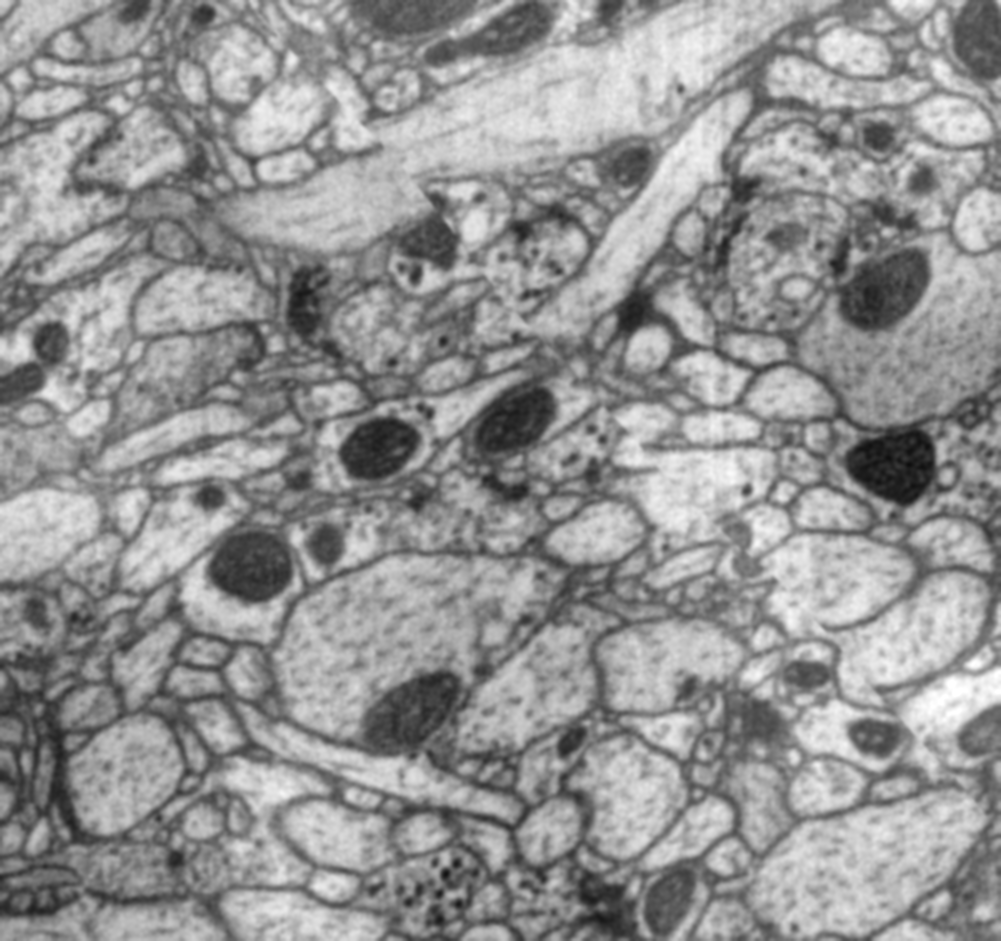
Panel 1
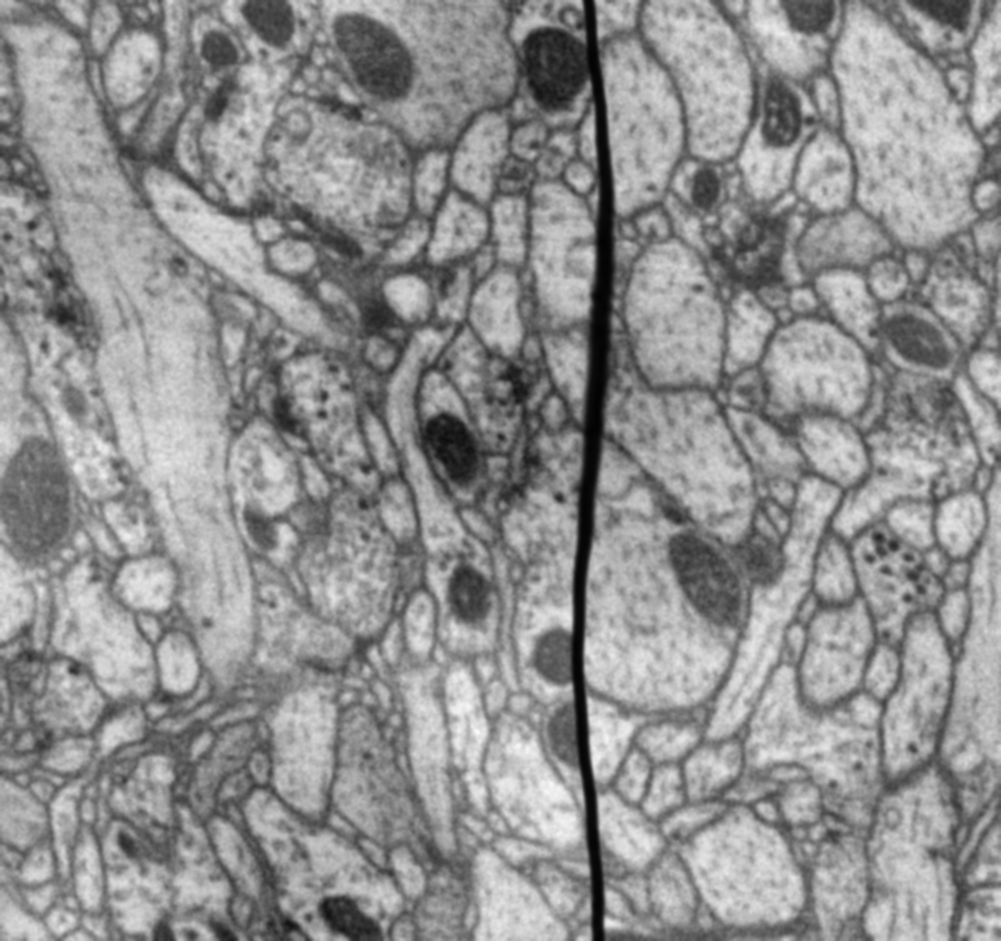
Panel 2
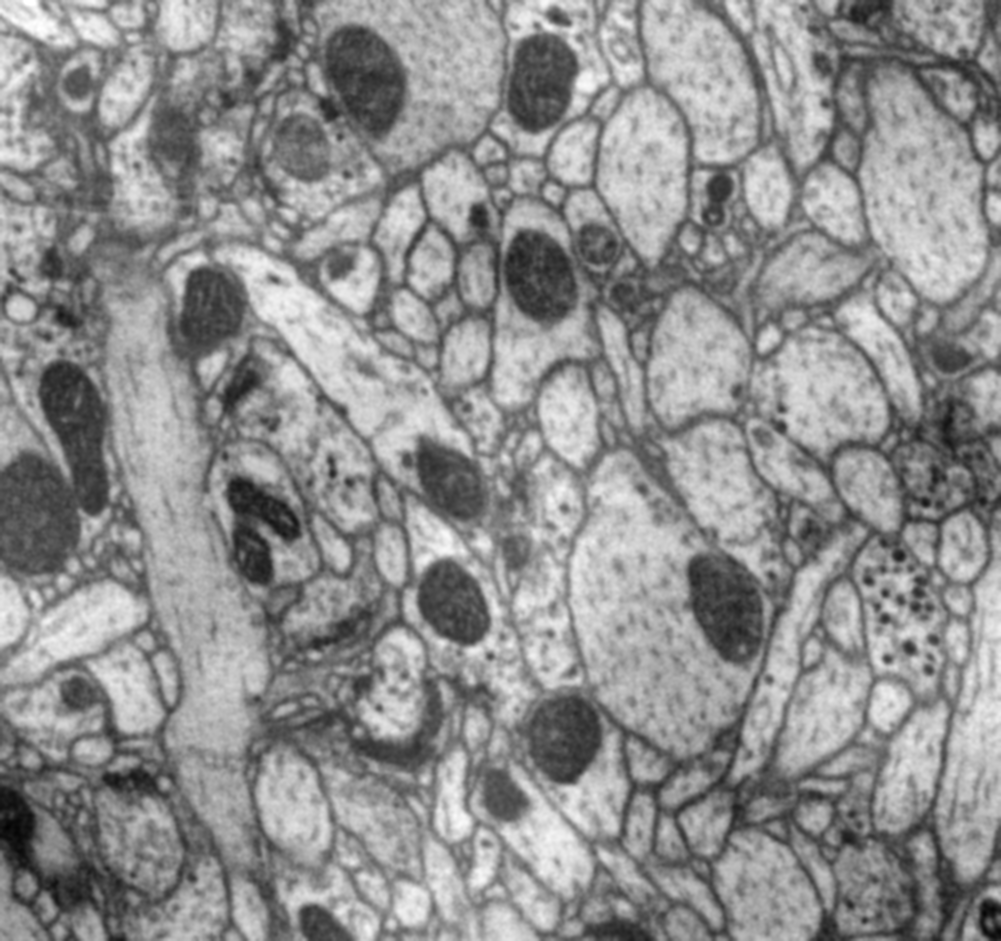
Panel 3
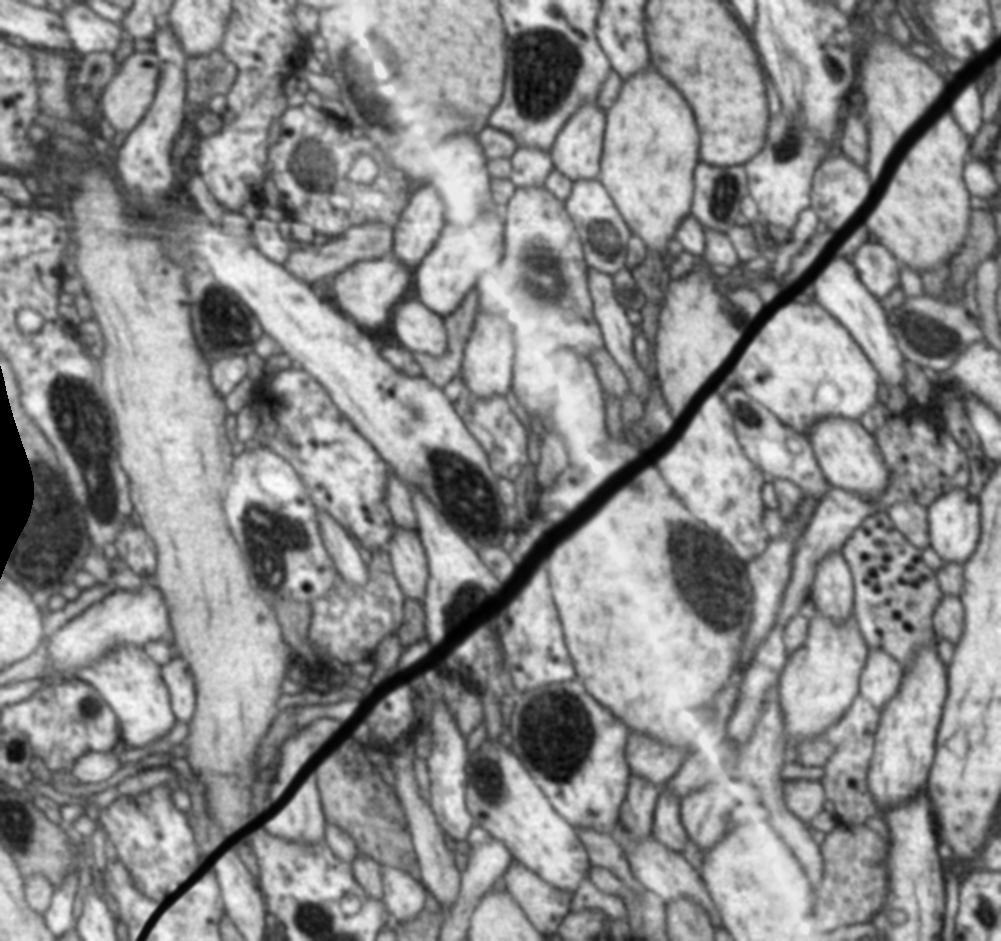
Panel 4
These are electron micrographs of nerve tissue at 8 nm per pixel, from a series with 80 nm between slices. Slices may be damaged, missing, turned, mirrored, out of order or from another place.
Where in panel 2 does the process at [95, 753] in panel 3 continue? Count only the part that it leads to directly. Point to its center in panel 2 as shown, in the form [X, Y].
[71, 756]

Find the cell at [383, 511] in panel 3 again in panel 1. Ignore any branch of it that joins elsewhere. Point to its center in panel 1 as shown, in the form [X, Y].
[517, 353]

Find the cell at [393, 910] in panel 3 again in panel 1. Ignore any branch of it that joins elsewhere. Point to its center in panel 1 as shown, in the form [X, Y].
[87, 421]

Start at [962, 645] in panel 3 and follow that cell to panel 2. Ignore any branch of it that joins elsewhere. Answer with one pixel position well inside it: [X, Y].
[953, 611]

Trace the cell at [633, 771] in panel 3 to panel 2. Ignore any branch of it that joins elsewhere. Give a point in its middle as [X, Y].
[669, 742]

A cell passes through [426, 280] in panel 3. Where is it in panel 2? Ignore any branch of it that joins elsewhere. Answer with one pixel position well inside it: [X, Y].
[459, 227]

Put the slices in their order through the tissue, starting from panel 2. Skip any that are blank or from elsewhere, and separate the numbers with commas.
2, 1, 4, 3

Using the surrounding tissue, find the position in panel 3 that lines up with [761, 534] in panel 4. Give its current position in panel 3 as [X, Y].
[776, 553]

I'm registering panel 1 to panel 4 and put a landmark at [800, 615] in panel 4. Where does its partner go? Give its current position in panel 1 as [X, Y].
[377, 805]

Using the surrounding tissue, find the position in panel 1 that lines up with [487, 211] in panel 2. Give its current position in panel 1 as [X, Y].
[747, 409]

